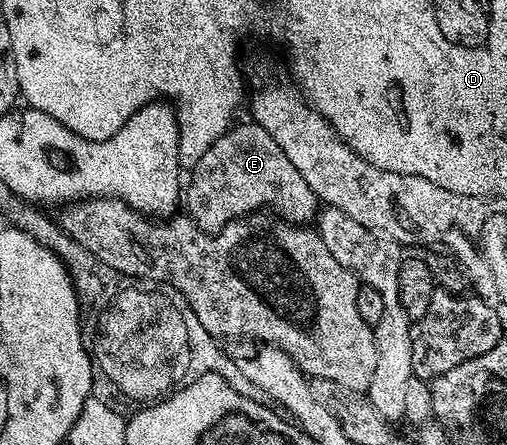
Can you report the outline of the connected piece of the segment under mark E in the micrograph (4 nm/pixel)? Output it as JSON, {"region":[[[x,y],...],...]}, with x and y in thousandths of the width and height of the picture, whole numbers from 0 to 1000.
{"region":[[[499,272],[471,274],[456,283],[432,312],[422,319],[394,353],[394,362],[373,387],[371,409],[363,420],[363,474],[375,485],[375,494],[398,519],[416,524],[442,515],[460,492],[479,492],[485,483],[497,483],[523,470],[552,492],[570,492],[574,501],[611,506],[625,494],[631,472],[631,449],[615,425],[607,425],[607,407],[592,398],[584,371],[560,353],[560,335],[536,317],[536,303],[525,290]]]}

